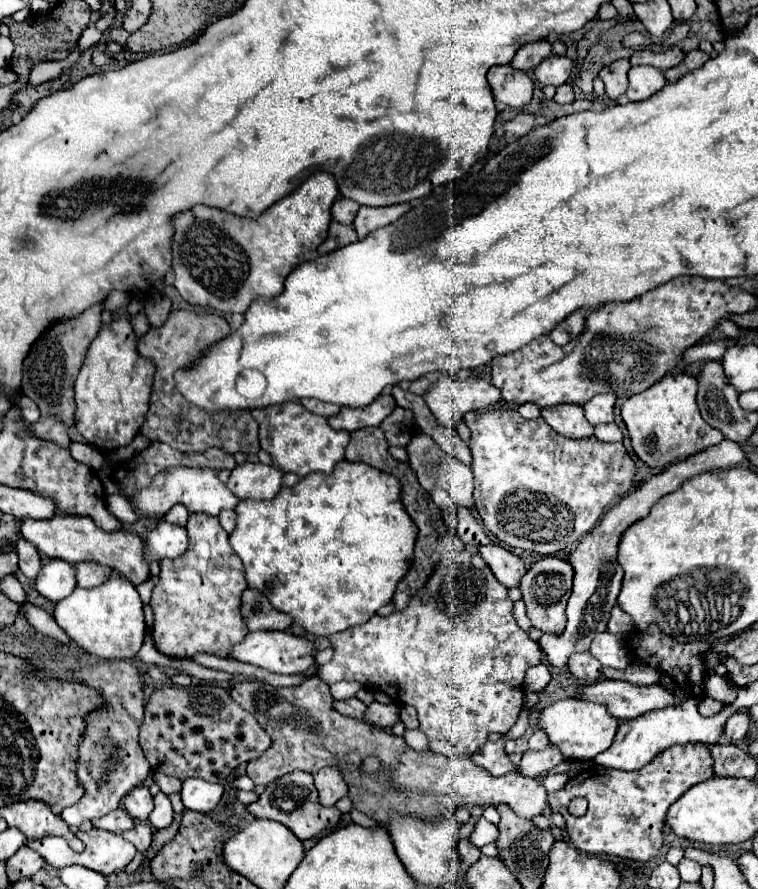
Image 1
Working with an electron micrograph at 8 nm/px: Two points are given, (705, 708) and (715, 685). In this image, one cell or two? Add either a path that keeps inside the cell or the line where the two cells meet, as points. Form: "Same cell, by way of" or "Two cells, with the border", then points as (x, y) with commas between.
Two cells, with the border (705, 696), (711, 696), (712, 698), (715, 698), (716, 700), (723, 702), (725, 705)

